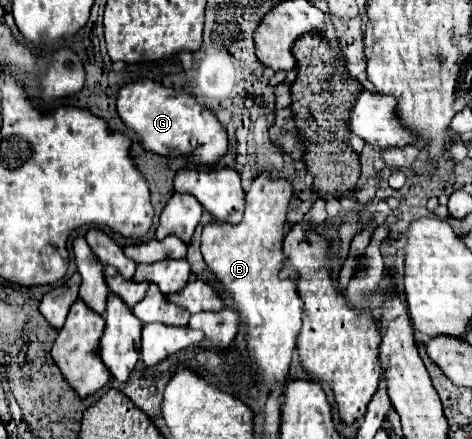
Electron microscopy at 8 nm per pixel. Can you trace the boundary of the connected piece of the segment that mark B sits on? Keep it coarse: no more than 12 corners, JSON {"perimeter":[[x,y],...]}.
{"perimeter":[[254,178],[240,224],[202,256],[244,318],[270,392],[288,380],[302,300],[282,256],[288,180]]}

